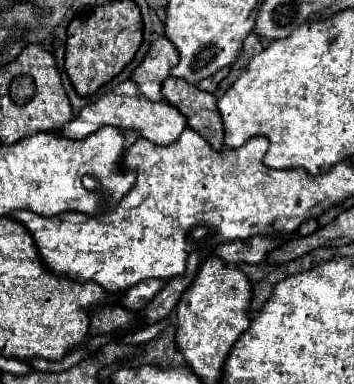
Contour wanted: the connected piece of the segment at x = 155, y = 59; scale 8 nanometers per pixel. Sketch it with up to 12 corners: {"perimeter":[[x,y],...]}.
{"perimeter":[[165,37],[151,43],[131,73],[149,101],[163,101],[159,85],[179,61]]}

